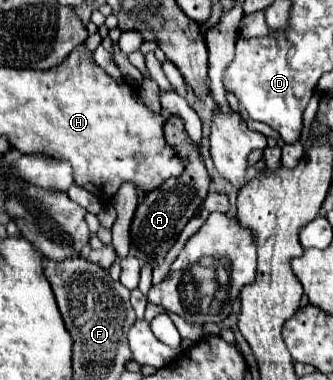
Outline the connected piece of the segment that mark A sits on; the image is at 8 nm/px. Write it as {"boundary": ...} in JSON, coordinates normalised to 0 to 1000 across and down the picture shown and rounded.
{"boundary":[[[514,305],[495,321],[495,368],[514,389],[526,389],[538,416],[556,421],[556,453],[538,468],[508,468],[483,495],[447,505],[417,532],[399,589],[393,589],[393,632],[411,642],[411,653],[429,668],[465,674],[465,679],[483,679],[514,658],[514,647],[526,642],[550,595],[586,568],[586,553],[598,553],[598,542],[610,537],[610,521],[622,516],[622,500],[634,484],[634,468],[616,447],[616,432],[610,432],[598,400],[586,395],[580,374],[568,368],[544,311]]]}

